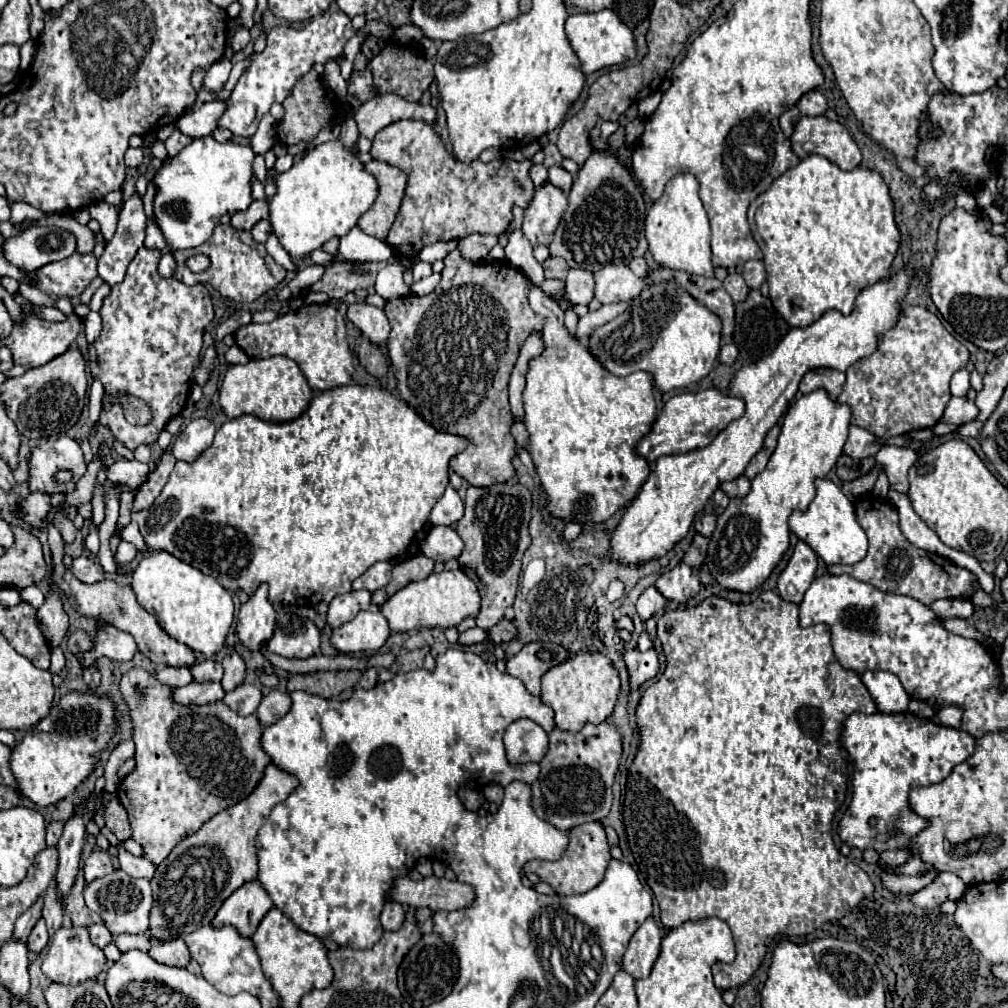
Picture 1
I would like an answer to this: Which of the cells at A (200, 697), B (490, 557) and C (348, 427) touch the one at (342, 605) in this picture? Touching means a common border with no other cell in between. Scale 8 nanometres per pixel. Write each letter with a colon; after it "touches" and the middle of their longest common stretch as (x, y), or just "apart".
A: apart
B: apart
C: touches (340, 594)

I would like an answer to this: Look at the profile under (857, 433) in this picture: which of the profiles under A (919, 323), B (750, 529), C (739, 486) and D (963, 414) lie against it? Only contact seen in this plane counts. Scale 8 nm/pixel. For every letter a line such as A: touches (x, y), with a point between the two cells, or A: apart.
A: touches (866, 428)
B: touches (846, 438)
C: apart
D: apart

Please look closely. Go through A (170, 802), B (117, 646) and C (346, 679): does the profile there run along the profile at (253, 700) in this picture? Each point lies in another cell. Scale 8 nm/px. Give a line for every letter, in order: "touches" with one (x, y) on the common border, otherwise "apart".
A: touches (234, 711)
B: apart
C: apart

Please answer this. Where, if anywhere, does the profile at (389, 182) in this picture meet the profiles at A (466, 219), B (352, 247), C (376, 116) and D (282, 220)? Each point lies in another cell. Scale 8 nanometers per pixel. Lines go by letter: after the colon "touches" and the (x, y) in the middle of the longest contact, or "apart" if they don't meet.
A: touches (403, 194)
B: touches (370, 234)
C: apart
D: touches (377, 192)

